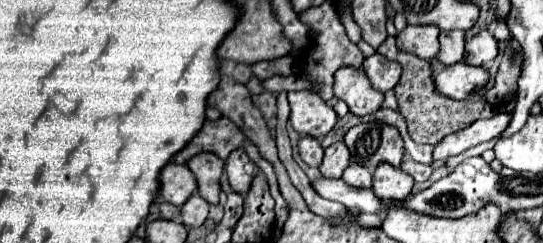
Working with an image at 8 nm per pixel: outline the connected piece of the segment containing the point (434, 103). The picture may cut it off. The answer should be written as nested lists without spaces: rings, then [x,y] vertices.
[[[387,37],[385,43],[377,51],[387,55],[389,59],[397,59],[403,68],[399,85],[395,87],[395,93],[397,93],[397,101],[399,101],[399,111],[403,113],[403,117],[407,117],[409,133],[415,143],[439,143],[445,135],[461,131],[481,117],[495,115],[497,109],[487,105],[485,99],[469,101],[469,107],[465,107],[465,103],[461,103],[461,101],[453,101],[453,99],[439,95],[435,91],[433,79],[431,79],[431,61],[421,61],[415,55],[399,51],[396,37]]]

